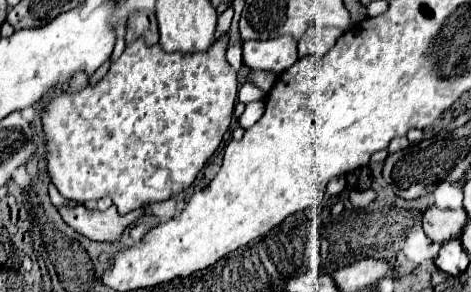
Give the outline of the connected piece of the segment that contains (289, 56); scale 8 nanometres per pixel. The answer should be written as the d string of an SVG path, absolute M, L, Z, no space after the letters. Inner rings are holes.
M291 37L243 43L243 61L251 69L267 69L279 75L297 59L297 43Z

